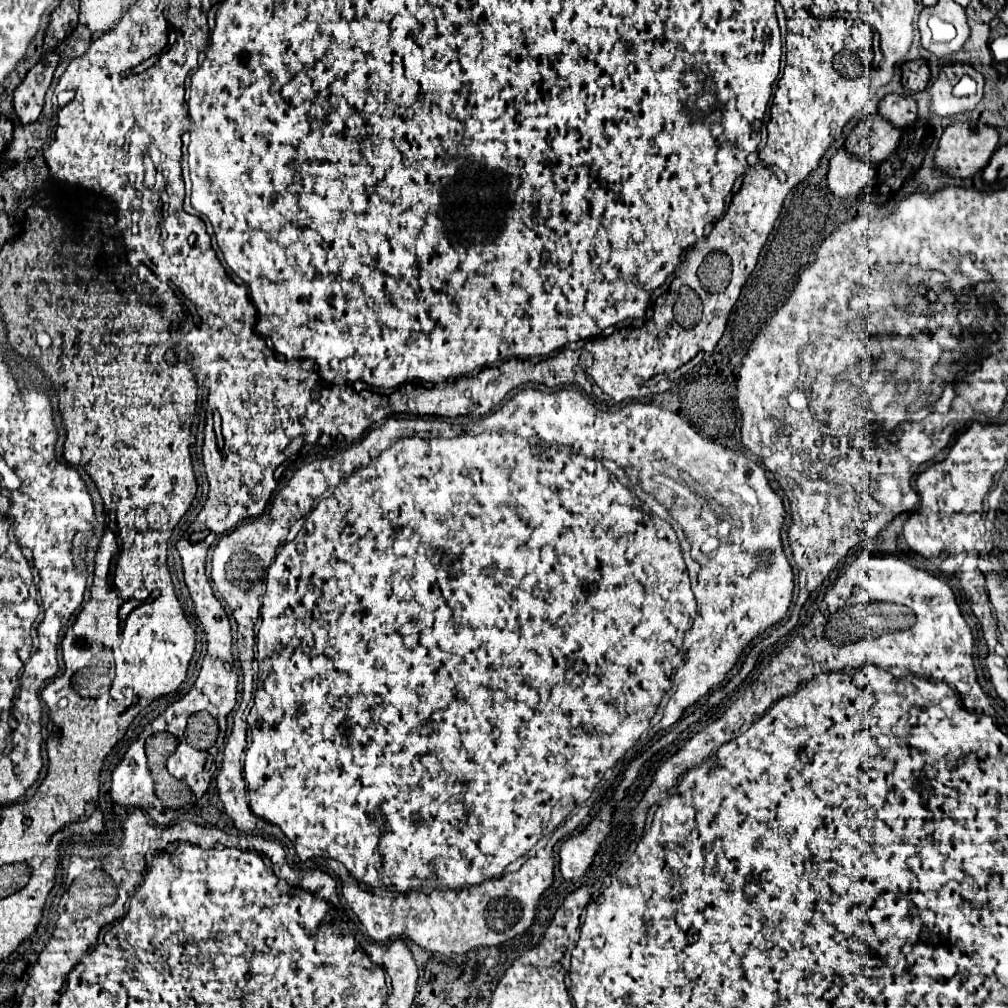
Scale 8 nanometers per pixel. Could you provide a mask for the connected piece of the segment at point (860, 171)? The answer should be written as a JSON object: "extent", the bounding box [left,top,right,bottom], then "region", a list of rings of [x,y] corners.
{"extent":[828,146,876,196],"region":[[[844,146],[830,158],[828,186],[836,196],[858,194],[874,182],[876,168],[866,160],[852,156]]]}

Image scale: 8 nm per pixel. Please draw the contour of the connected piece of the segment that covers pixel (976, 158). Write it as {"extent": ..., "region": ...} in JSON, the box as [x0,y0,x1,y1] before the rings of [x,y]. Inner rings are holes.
{"extent":[936,122,1000,178],"region":[[[950,122],[936,150],[936,164],[954,178],[970,178],[976,172],[984,170],[994,150],[998,148],[998,140],[1000,140],[1000,134],[992,126],[976,124],[976,122]]]}

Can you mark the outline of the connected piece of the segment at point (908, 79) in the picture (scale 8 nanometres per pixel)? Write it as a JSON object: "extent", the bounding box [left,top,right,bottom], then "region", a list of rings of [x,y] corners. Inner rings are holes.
{"extent":[902,58,930,90],"region":[[[924,58],[910,60],[902,66],[902,84],[906,90],[924,90],[930,80],[930,68]]]}

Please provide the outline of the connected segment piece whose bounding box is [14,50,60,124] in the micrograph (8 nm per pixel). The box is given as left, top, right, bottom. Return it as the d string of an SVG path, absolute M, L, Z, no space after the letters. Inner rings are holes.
M58 50L46 52L40 58L40 62L26 74L22 84L16 88L14 110L22 124L38 120L38 116L42 112L42 104L44 104L44 94L50 88L50 82L52 82L58 62L60 62Z

